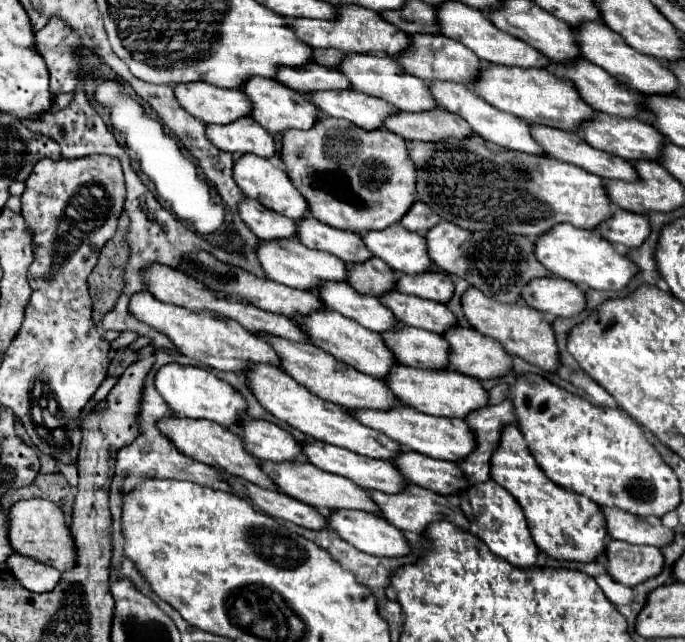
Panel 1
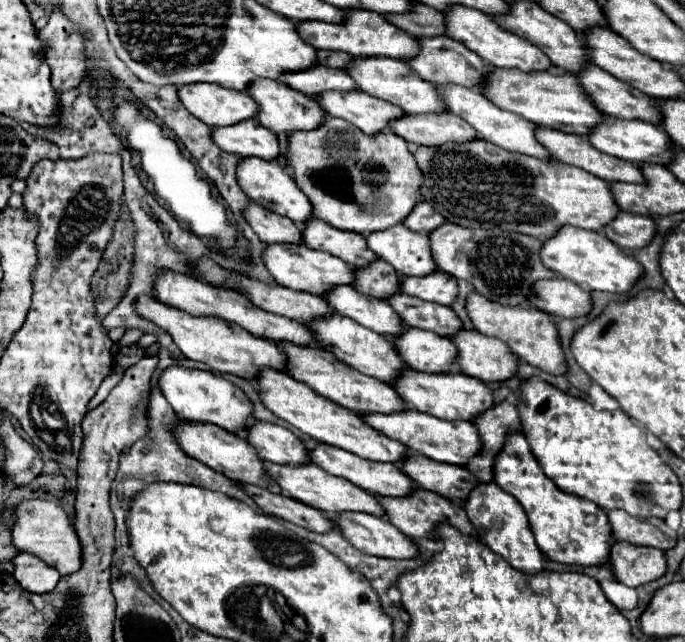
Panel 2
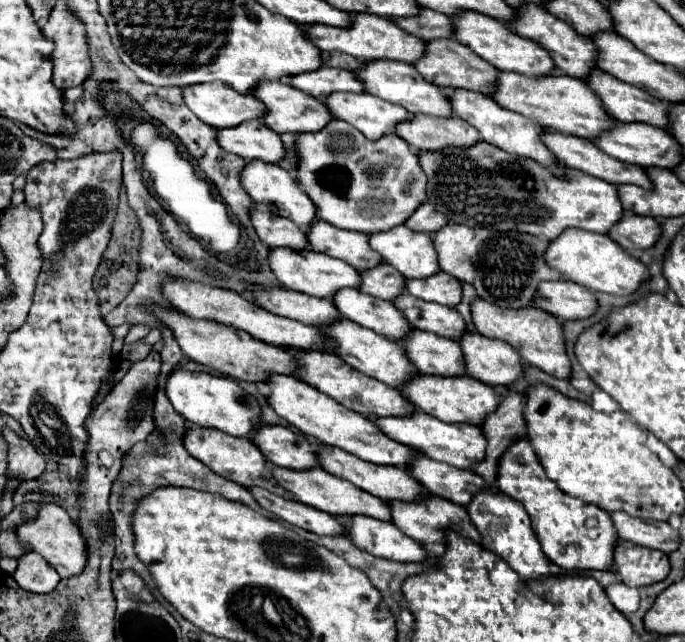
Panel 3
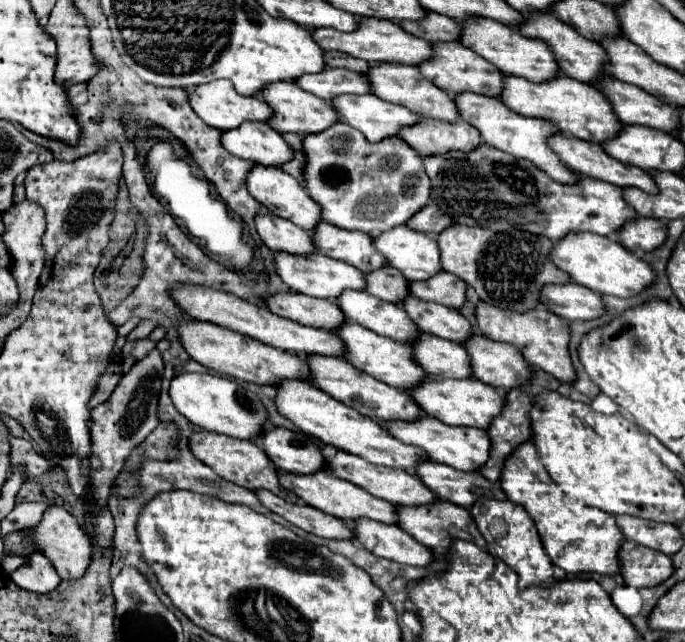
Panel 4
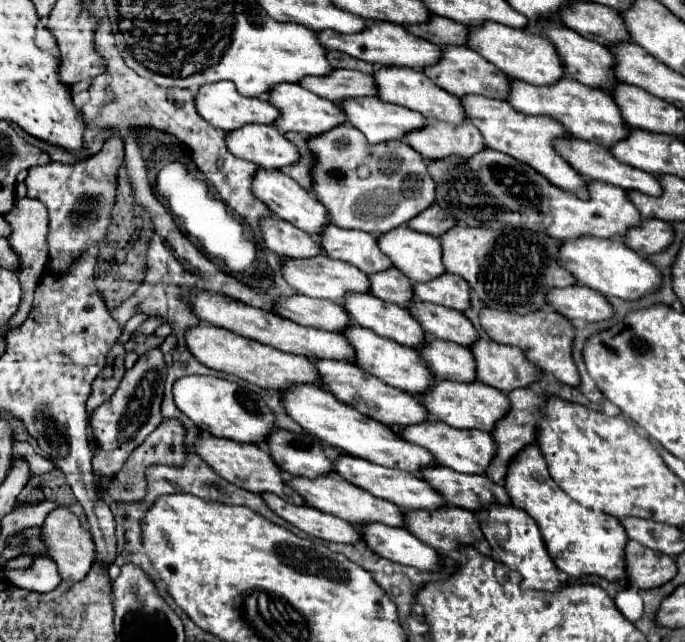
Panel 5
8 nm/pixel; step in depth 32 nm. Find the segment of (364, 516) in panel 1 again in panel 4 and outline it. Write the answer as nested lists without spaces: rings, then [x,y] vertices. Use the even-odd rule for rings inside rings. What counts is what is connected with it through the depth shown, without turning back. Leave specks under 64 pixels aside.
[[[356,520],[356,542],[368,548],[372,554],[410,566],[430,566],[434,554],[428,546],[406,534],[400,526],[380,524],[376,520]]]

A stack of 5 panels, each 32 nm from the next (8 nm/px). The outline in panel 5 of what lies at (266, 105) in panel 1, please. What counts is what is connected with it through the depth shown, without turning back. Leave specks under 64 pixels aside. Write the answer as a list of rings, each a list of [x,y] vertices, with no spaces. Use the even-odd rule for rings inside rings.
[[[278,84],[268,94],[268,100],[272,104],[276,104],[280,108],[280,112],[284,112],[284,116],[280,120],[276,120],[276,128],[280,128],[284,132],[304,132],[308,136],[320,136],[320,134],[348,122],[344,110],[338,104],[316,96],[314,92],[302,88],[300,84]]]

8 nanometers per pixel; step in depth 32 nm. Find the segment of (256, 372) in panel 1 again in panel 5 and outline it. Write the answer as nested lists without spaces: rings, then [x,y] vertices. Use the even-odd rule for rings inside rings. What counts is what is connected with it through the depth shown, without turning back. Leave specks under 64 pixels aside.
[[[300,386],[300,388],[296,388],[296,392],[284,392],[282,400],[284,400],[286,412],[304,430],[316,434],[320,440],[324,440],[332,446],[338,446],[338,448],[346,450],[350,456],[364,458],[372,464],[380,464],[380,466],[386,466],[386,468],[398,468],[398,470],[410,472],[410,474],[418,474],[424,468],[430,468],[430,466],[438,464],[426,448],[416,446],[412,442],[406,442],[396,432],[392,432],[388,426],[372,420],[370,416],[360,414],[356,408],[340,402],[336,396],[332,396],[324,388]]]

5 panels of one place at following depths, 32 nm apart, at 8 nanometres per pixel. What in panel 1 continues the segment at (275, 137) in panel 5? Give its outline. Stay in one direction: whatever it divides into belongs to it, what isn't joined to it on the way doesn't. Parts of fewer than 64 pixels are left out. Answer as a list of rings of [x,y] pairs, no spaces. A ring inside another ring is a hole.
[[[254,118],[236,120],[236,124],[216,126],[210,124],[208,138],[224,152],[232,154],[256,154],[262,158],[270,158],[276,154],[274,136],[262,128]]]

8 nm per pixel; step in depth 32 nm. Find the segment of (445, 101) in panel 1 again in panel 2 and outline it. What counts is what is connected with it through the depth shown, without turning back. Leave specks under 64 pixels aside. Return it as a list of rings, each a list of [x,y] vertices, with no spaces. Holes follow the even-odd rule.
[[[438,86],[438,92],[442,96],[442,100],[446,102],[448,110],[454,112],[456,116],[464,118],[468,124],[472,124],[472,128],[476,128],[478,138],[492,142],[508,152],[518,152],[518,154],[526,154],[526,156],[534,156],[540,158],[544,162],[550,160],[550,152],[536,140],[536,124],[514,114],[514,112],[506,112],[502,108],[498,108],[496,104],[492,104],[490,100],[486,100],[486,96],[482,96],[478,90],[474,92],[472,88],[460,88],[460,86]]]

